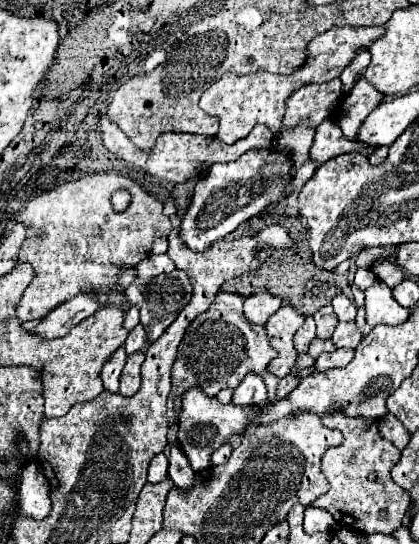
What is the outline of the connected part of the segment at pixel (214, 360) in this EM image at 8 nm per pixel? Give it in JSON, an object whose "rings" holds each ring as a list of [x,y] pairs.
{"rings":[[[218,293],[208,311],[198,315],[178,347],[178,357],[172,367],[172,393],[174,413],[180,413],[180,397],[186,389],[200,387],[210,397],[218,395],[222,389],[236,389],[248,373],[262,377],[268,389],[268,397],[274,397],[278,389],[278,377],[268,371],[270,361],[276,357],[274,349],[268,345],[266,329],[252,325],[242,313],[242,297],[236,293]]]}

